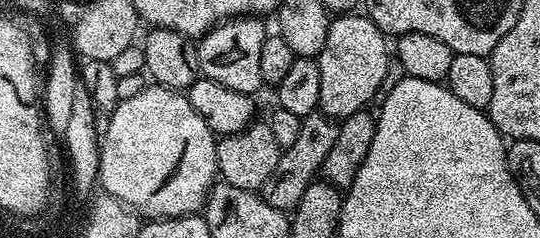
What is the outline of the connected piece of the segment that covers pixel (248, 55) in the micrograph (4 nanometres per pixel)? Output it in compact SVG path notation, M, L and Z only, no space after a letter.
M240 16L211 27L197 42L198 73L204 78L217 80L217 84L225 84L225 88L233 88L237 92L245 92L252 96L258 95L259 86L264 85L261 76L261 44L265 44L269 33L268 27L263 27L259 22L262 21L255 16Z

